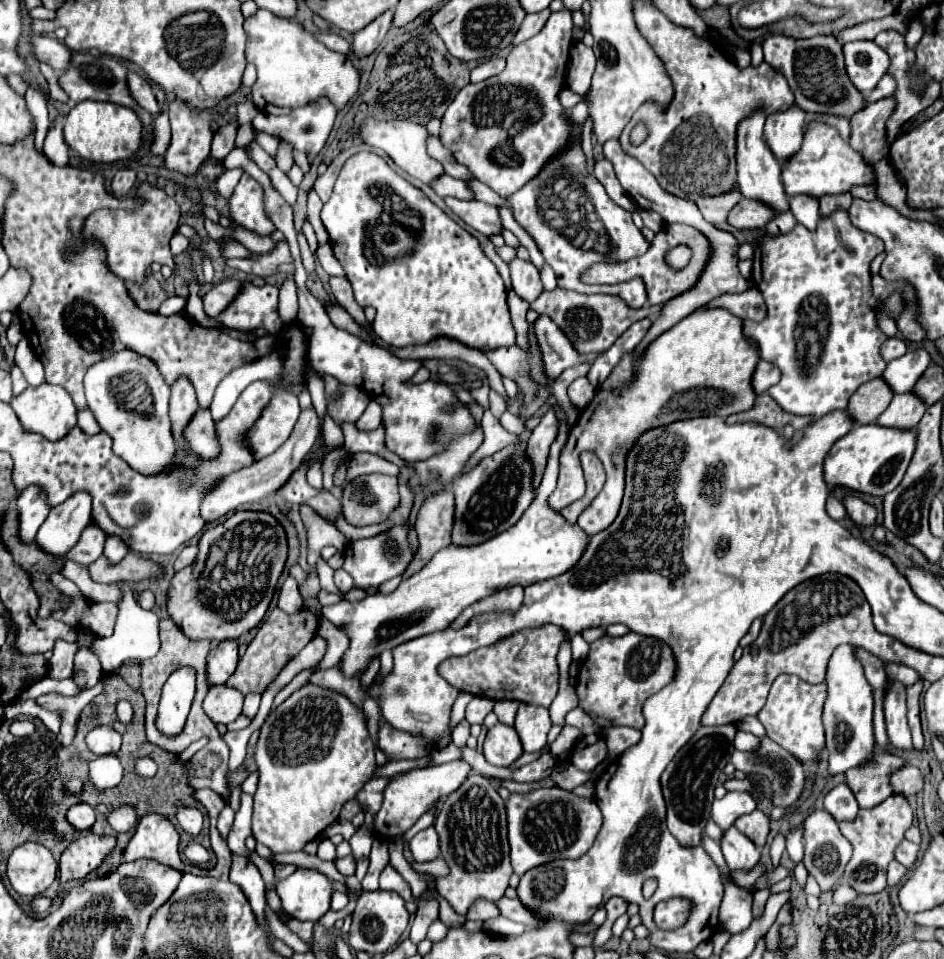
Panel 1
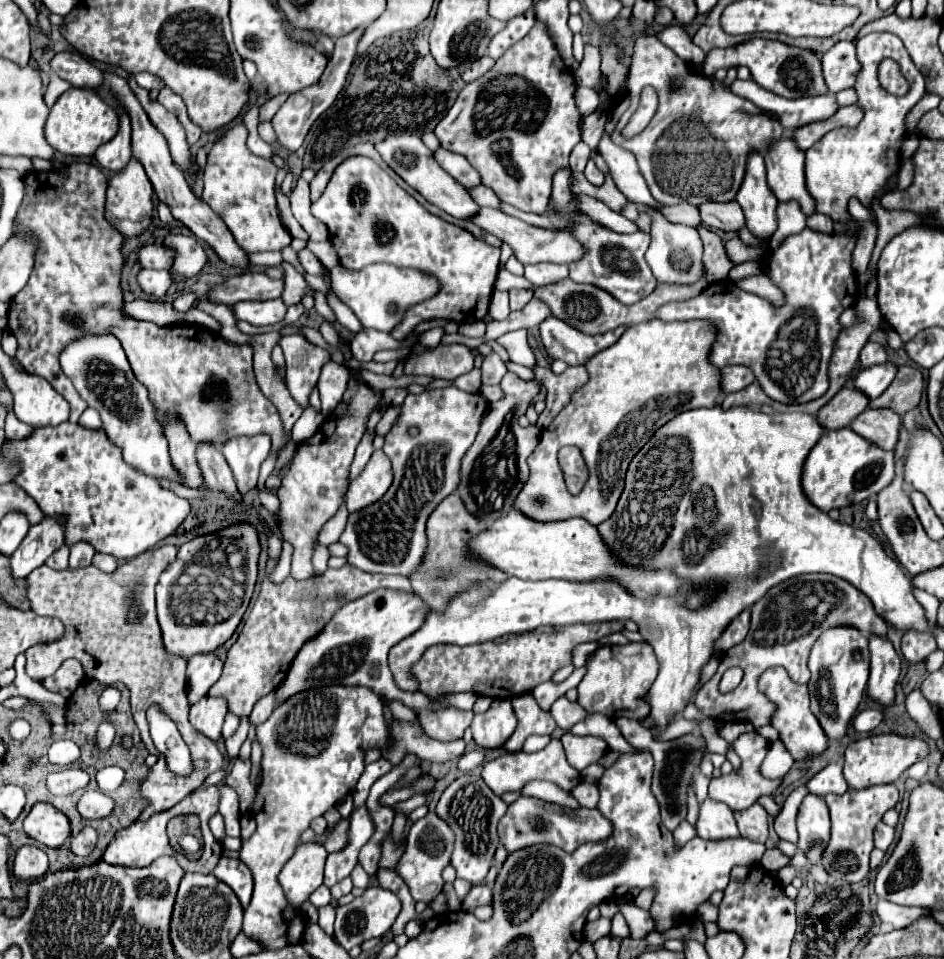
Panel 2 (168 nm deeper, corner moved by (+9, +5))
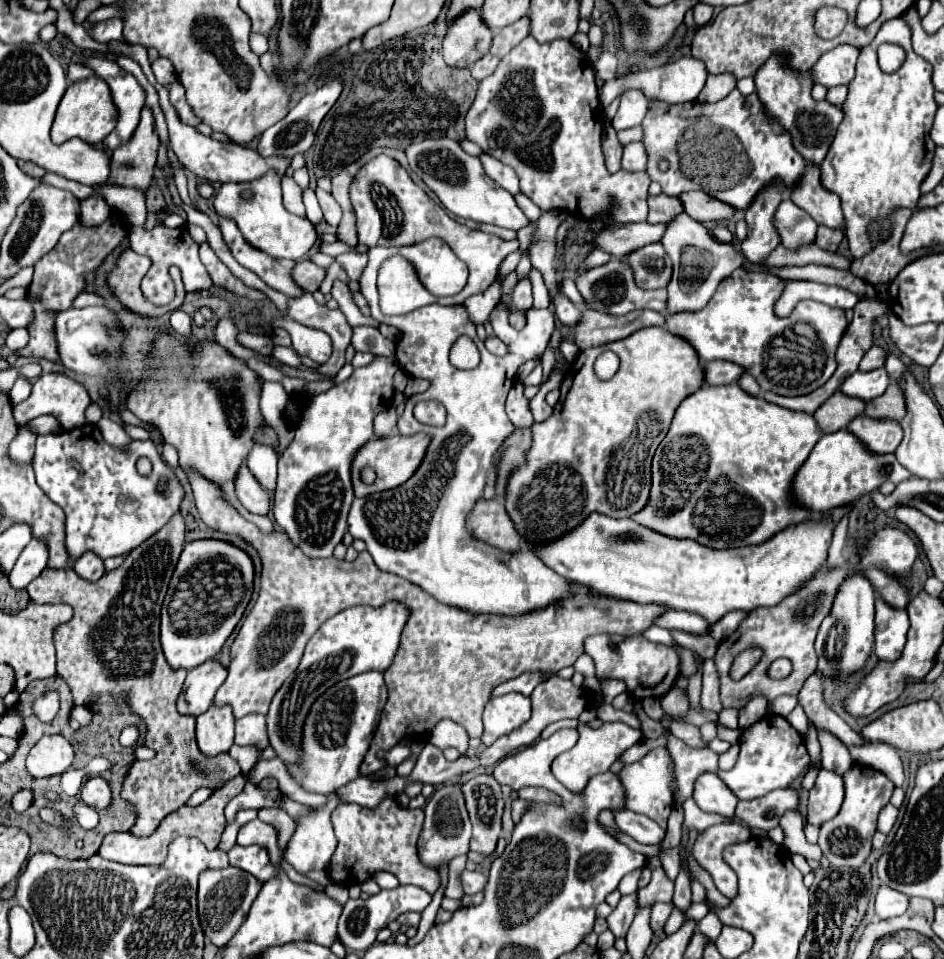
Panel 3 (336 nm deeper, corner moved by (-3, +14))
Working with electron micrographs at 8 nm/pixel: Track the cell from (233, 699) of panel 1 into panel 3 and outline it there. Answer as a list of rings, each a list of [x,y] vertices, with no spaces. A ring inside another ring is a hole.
[[[212,705],[202,717],[196,717],[196,743],[206,757],[228,753],[234,743],[234,715],[230,709]]]

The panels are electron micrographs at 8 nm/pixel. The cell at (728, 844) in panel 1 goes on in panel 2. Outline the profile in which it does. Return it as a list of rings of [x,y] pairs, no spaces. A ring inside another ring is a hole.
[[[706,798],[700,804],[696,830],[698,830],[698,836],[704,840],[740,838],[732,810],[728,806],[722,806],[722,802],[710,802],[710,798]]]

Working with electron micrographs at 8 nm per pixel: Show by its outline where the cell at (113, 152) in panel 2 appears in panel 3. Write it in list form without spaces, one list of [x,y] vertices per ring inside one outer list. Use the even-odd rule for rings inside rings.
[[[88,59],[86,65],[92,67],[94,73],[98,77],[102,77],[112,89],[112,99],[114,99],[114,105],[116,105],[120,117],[118,117],[118,125],[114,127],[114,131],[104,139],[104,145],[108,149],[116,149],[118,145],[126,143],[132,137],[134,129],[138,127],[140,109],[142,109],[144,97],[146,97],[144,89],[138,85],[134,75],[120,69],[116,61]]]

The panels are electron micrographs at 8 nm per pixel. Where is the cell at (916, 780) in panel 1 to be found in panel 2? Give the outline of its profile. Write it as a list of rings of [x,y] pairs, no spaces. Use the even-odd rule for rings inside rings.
[[[920,760],[920,762],[916,762],[916,764],[912,764],[908,770],[906,770],[906,778],[914,778],[914,780],[922,780],[924,778],[924,774],[926,774],[926,770],[928,770],[928,764],[926,764],[926,760]]]

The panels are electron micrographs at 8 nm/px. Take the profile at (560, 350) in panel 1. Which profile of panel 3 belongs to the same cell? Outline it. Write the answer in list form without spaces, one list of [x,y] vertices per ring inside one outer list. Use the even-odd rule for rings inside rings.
[[[592,309],[582,313],[584,313],[582,321],[574,327],[576,345],[580,349],[620,341],[644,327],[664,327],[664,317],[662,313],[656,311],[630,311],[628,315],[622,317]]]

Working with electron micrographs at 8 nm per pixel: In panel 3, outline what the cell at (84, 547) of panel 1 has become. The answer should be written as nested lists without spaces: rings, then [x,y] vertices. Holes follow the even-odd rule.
[[[84,553],[84,555],[78,559],[78,563],[74,565],[74,571],[76,571],[82,579],[94,583],[94,581],[98,581],[98,579],[104,575],[104,565],[102,565],[102,559],[94,557],[94,553]]]

